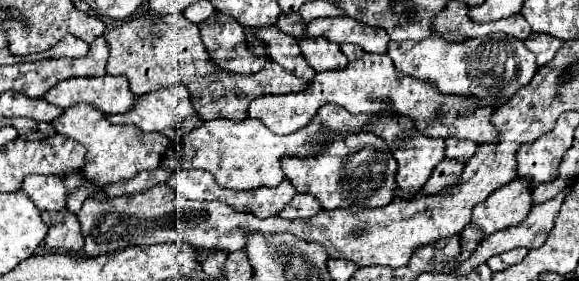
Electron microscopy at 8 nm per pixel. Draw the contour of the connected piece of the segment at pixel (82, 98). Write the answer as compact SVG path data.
M102 76L102 78L66 78L62 82L58 82L54 88L50 88L44 96L44 100L48 100L50 104L66 110L72 108L80 102L84 104L92 104L96 108L100 108L104 114L124 114L126 110L132 110L138 96L130 90L128 78L126 76Z

